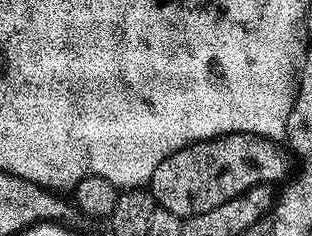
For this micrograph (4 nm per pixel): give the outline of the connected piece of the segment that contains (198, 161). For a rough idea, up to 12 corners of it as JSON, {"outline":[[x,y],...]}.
{"outline":[[232,132],[163,158],[147,188],[180,218],[282,181],[286,153]]}

